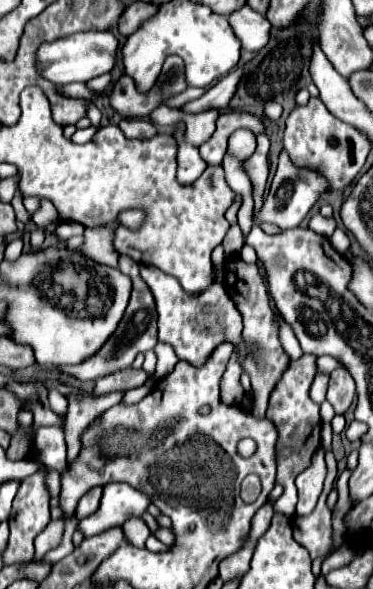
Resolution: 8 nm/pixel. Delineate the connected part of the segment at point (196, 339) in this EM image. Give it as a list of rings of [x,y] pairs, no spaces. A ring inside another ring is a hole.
[[[142,265],[140,275],[146,281],[146,285],[150,287],[154,301],[156,301],[158,341],[172,345],[172,349],[180,361],[190,361],[190,365],[202,367],[206,363],[206,359],[210,357],[210,353],[220,343],[238,345],[240,363],[254,353],[254,347],[242,339],[240,313],[236,311],[230,297],[226,297],[226,291],[220,283],[212,283],[210,287],[206,287],[206,291],[198,291],[198,295],[186,295],[186,291],[182,291],[180,283],[174,277],[162,273],[160,269]]]

